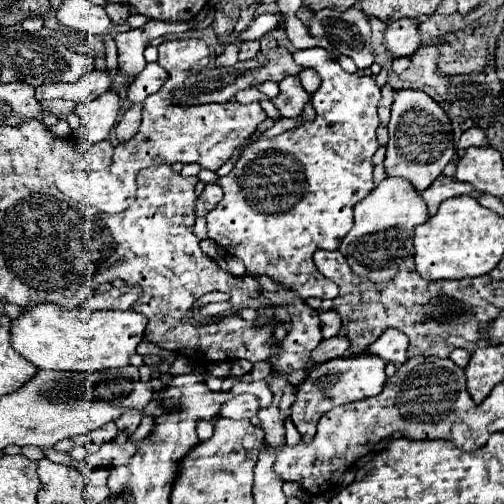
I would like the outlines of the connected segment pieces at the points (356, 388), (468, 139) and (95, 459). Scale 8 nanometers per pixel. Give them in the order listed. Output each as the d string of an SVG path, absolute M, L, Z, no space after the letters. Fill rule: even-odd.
M368 350L362 354L356 354L354 358L334 358L324 364L318 364L314 370L310 370L308 380L298 388L298 400L292 406L292 422L296 430L300 432L304 442L310 442L316 434L316 422L320 416L334 406L342 406L348 402L358 402L370 396L376 396L382 392L386 374L384 374L386 362L378 356L372 356Z
M472 126L470 130L466 130L460 138L460 148L466 150L470 146L482 146L484 144L484 130L478 126Z
M126 440L124 444L116 442L106 442L100 446L96 454L88 454L86 462L92 464L94 468L114 468L120 464L128 464L128 460L134 456L138 442Z

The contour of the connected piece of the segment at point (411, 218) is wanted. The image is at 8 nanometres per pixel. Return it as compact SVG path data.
M384 178L366 198L354 206L354 228L340 244L352 272L368 276L378 288L386 286L398 272L398 264L412 252L414 226L428 220L428 208L416 188L404 178Z

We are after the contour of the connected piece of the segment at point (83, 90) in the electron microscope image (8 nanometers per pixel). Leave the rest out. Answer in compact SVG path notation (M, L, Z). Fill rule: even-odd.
M90 70L86 72L78 82L68 84L68 82L56 82L56 84L42 84L36 88L36 100L52 100L52 98L64 98L72 102L90 102L104 94L110 88L110 78L108 72L100 70Z

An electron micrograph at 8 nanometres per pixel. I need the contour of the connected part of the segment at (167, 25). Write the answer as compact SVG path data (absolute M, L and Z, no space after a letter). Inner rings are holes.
M150 20L144 28L140 30L130 30L116 34L116 46L118 46L118 68L122 74L134 78L138 76L144 66L144 48L148 46L150 40L164 36L164 34L178 34L178 32L188 32L194 28L194 22L156 22Z

